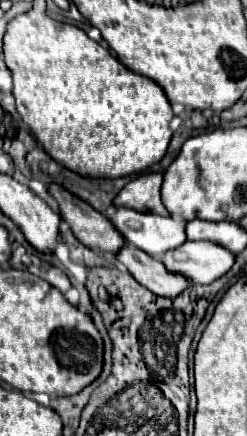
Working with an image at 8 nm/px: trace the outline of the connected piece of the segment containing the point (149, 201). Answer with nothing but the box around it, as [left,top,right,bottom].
[113,173,169,215]

